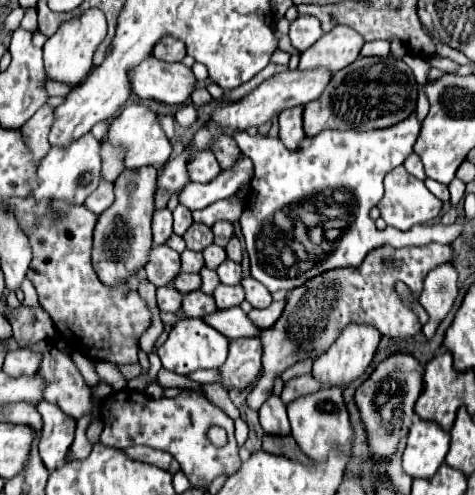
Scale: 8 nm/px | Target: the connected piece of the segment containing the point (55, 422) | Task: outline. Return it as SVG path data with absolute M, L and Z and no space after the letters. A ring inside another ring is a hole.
M41 402L37 406L43 418L43 430L39 440L39 454L47 470L55 470L65 464L65 456L73 444L75 436L75 420L67 416L59 406Z

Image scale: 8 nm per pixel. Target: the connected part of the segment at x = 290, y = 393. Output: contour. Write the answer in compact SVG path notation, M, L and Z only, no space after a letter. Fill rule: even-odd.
M309 372L309 374L297 376L297 378L291 378L289 382L285 382L285 388L283 388L283 392L281 392L281 400L283 400L285 404L289 404L289 402L293 402L295 398L305 396L305 394L311 394L311 392L321 390L321 388L323 388L323 384L321 384L321 382L315 382L313 374Z

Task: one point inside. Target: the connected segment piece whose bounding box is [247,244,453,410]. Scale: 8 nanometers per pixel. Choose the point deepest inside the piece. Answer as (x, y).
(316, 312)

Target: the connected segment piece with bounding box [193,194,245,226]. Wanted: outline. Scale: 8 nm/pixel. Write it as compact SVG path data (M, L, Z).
M235 194L227 200L219 200L219 202L213 202L211 206L203 208L203 210L195 210L193 212L193 220L195 222L201 222L205 226L213 226L213 222L219 222L219 220L227 220L227 222L237 222L241 212L243 212L243 200Z

